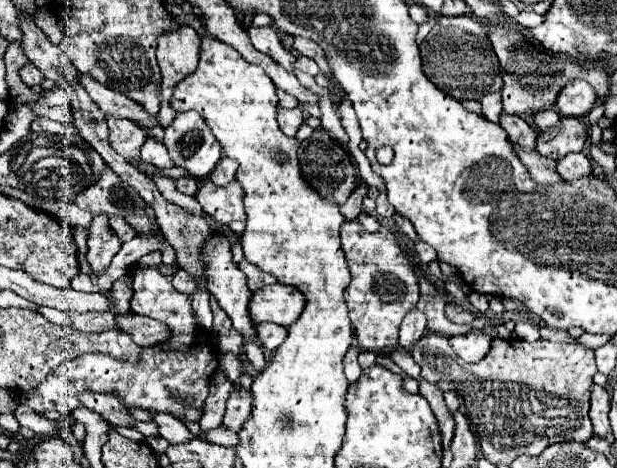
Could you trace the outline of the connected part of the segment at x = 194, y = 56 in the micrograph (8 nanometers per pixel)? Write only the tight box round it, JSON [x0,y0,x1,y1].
[156,23,200,127]

